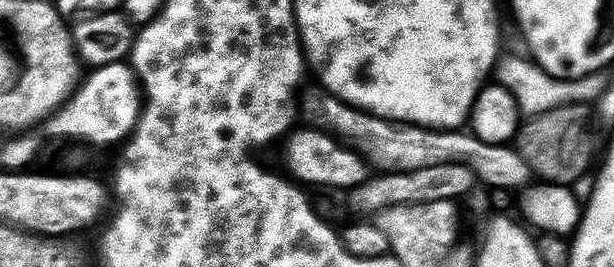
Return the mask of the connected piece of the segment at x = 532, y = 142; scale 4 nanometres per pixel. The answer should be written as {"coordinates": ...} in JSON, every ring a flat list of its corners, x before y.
{"coordinates":[[586,103,565,105,539,117,529,118,519,128,516,150,526,160,533,172,546,183,573,186,590,169,598,153,598,133,594,130,595,114]]}

